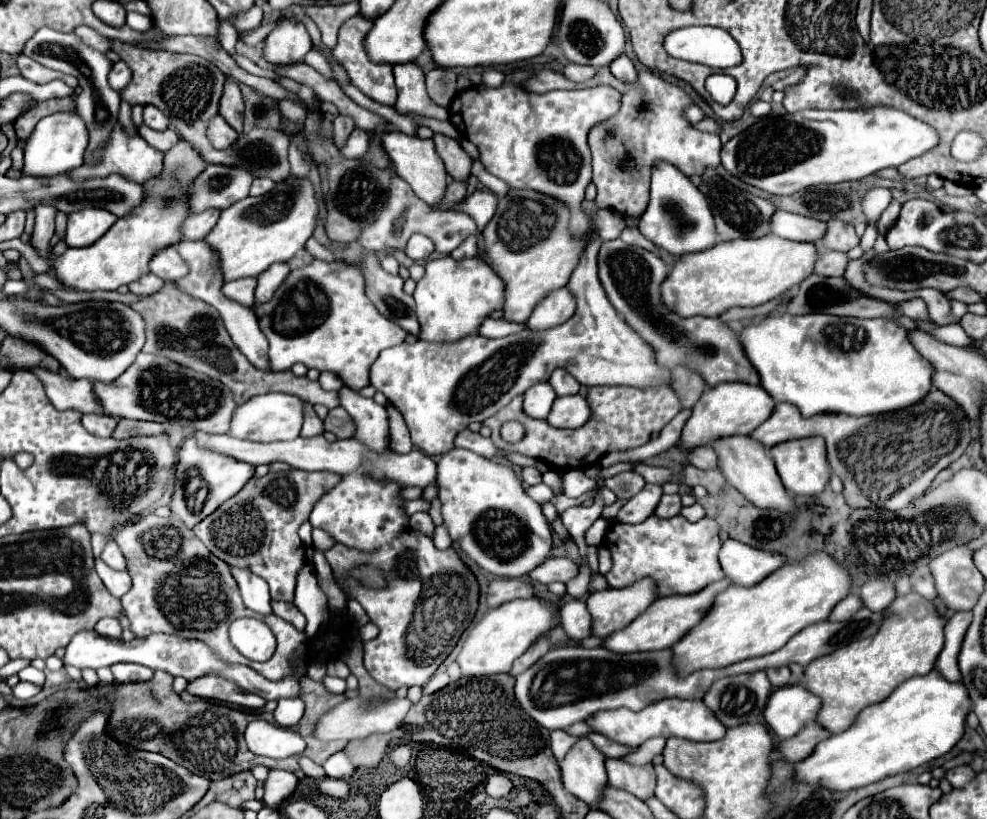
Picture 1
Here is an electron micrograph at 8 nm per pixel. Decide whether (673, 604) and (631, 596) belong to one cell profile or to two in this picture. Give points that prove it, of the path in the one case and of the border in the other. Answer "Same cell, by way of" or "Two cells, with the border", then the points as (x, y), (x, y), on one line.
Two cells, with the border (605, 638), (612, 635), (612, 633), (625, 629), (630, 623), (633, 623), (659, 597)

